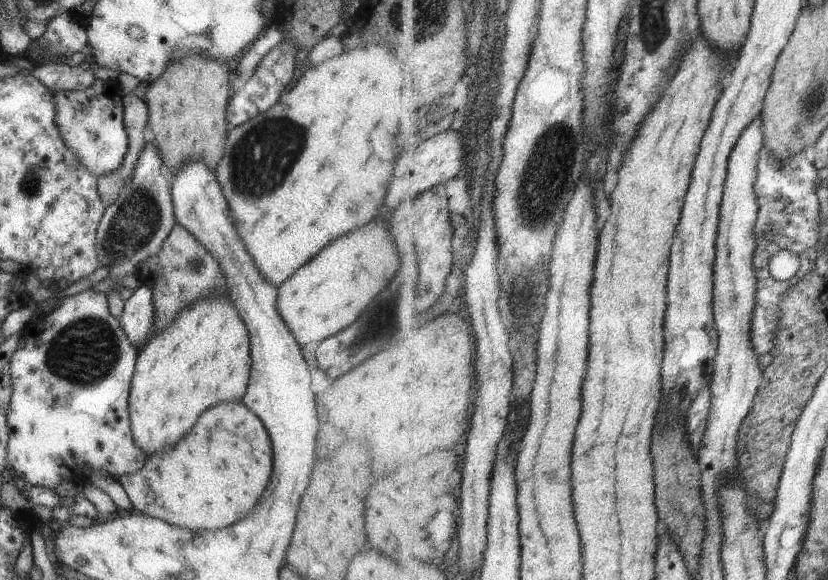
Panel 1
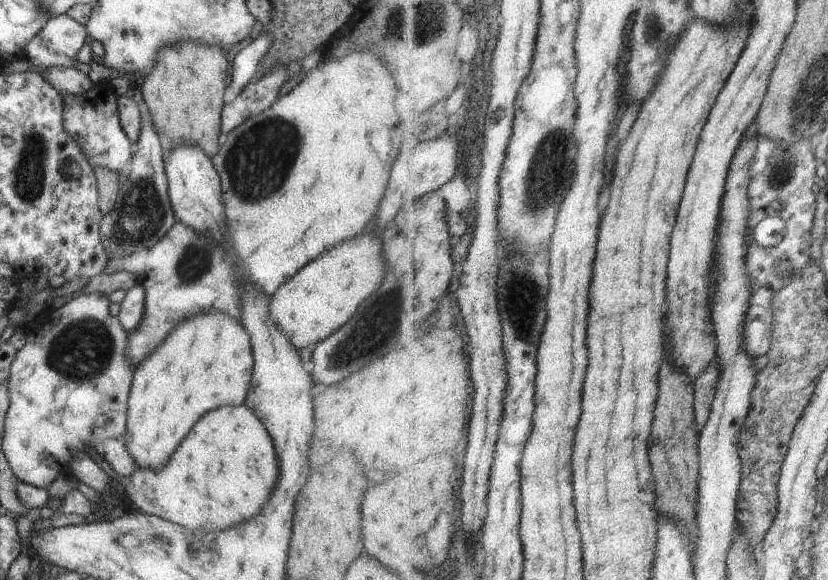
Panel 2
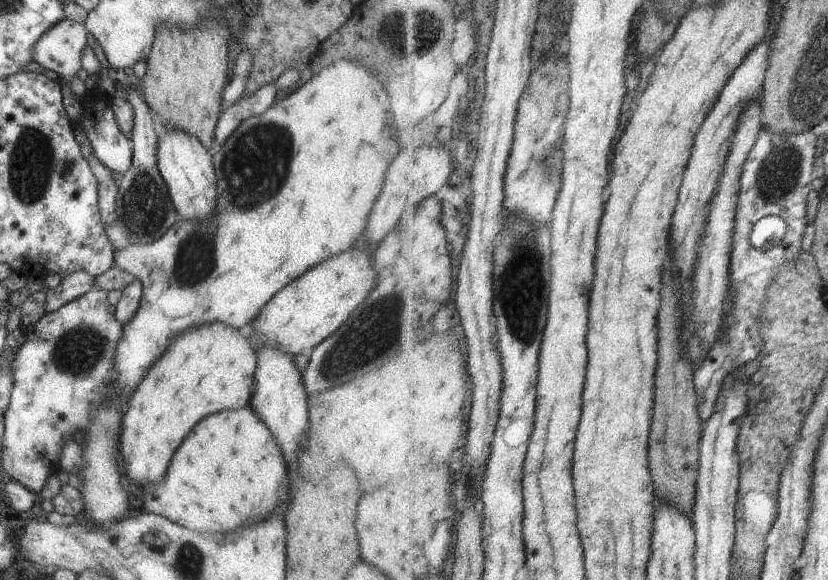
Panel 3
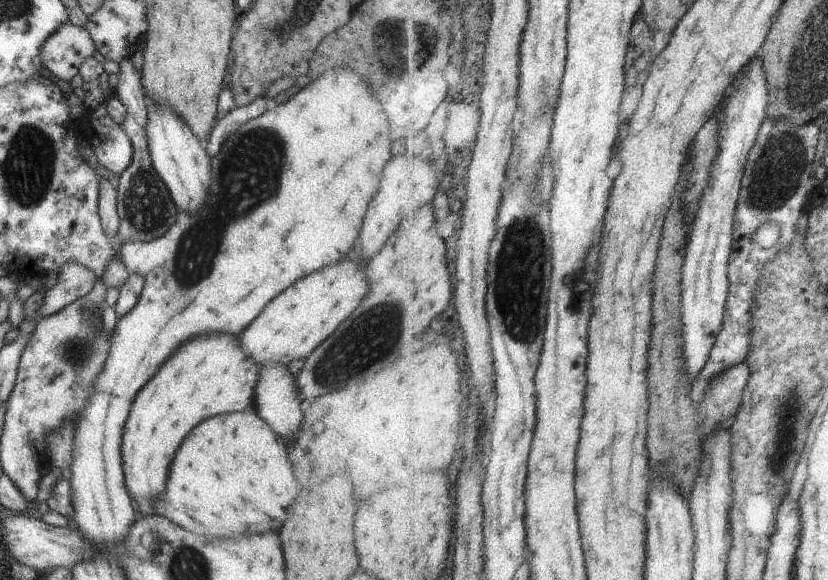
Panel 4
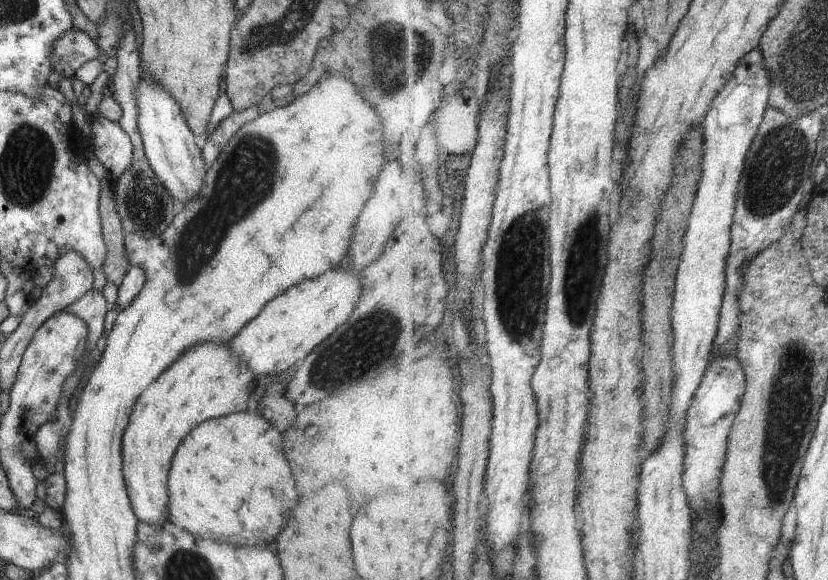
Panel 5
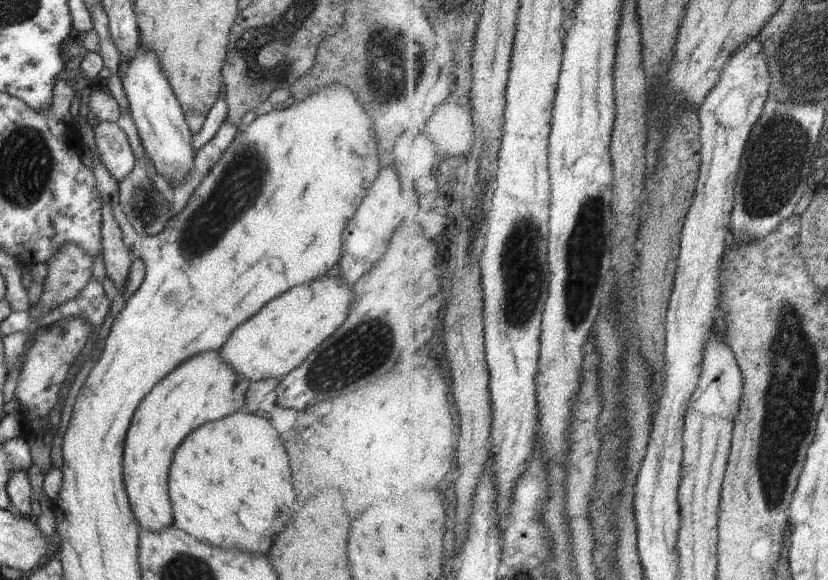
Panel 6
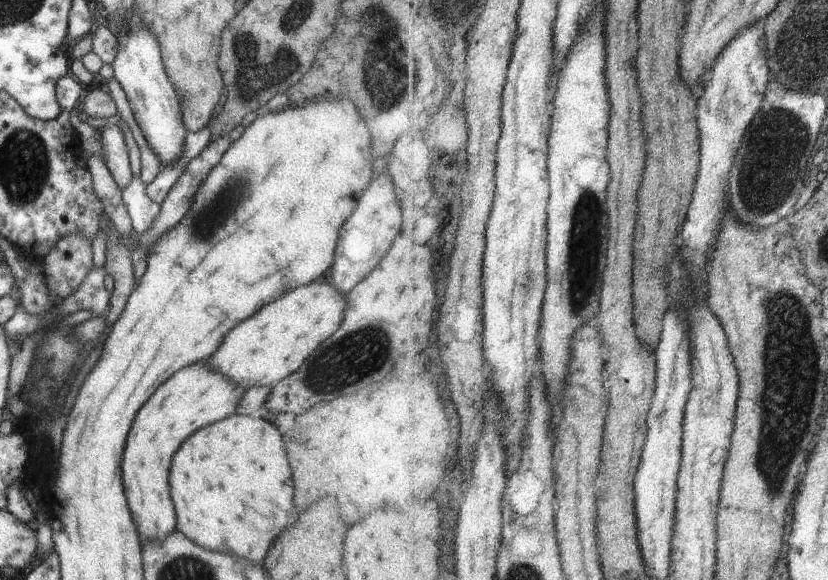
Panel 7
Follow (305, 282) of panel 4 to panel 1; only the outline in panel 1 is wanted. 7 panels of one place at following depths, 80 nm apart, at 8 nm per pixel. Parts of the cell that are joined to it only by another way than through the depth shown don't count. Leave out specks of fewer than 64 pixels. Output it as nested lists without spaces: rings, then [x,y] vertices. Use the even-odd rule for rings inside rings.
[[[379,220],[367,222],[363,228],[345,232],[323,246],[313,260],[287,277],[277,288],[275,310],[300,347],[315,346],[349,326],[363,312],[398,270],[400,258],[387,228]]]

